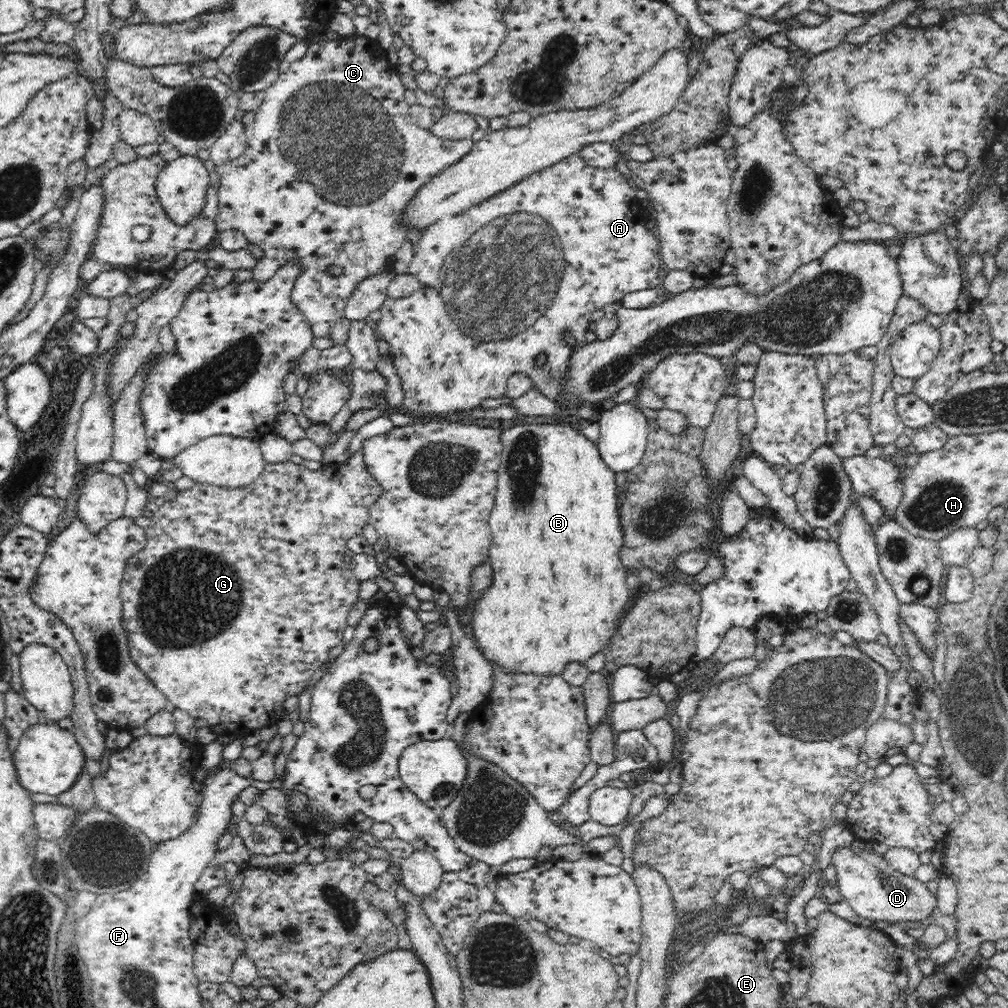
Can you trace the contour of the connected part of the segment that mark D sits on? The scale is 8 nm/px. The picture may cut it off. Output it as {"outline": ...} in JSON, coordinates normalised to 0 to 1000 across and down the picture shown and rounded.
{"outline":[[[833,839],[826,846],[824,857],[829,862],[832,886],[851,909],[864,915],[913,915],[930,899],[929,891],[909,870],[890,865],[873,848],[865,843]]]}

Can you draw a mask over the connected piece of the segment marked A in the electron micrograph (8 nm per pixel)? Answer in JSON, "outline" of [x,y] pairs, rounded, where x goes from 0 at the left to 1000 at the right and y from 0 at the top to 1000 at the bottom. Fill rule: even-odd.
{"outline":[[[569,152],[556,161],[544,165],[544,167],[530,171],[500,190],[495,190],[480,200],[466,205],[460,211],[442,215],[420,227],[419,234],[412,241],[412,251],[405,268],[405,272],[416,280],[416,287],[403,296],[384,296],[376,307],[379,315],[370,320],[375,334],[387,342],[387,353],[391,354],[390,358],[395,367],[395,373],[399,376],[402,394],[398,407],[407,412],[433,413],[434,417],[466,415],[463,413],[464,409],[476,404],[476,401],[483,395],[502,395],[504,375],[513,370],[524,373],[530,384],[534,385],[540,393],[552,397],[557,389],[557,378],[566,352],[570,346],[582,341],[581,329],[584,329],[583,323],[586,320],[587,311],[596,308],[601,302],[616,300],[622,292],[649,286],[658,281],[660,269],[657,266],[657,257],[654,253],[655,239],[647,227],[642,226],[641,221],[643,219],[642,203],[631,196],[630,189],[615,170],[585,165],[573,152]],[[563,328],[569,334],[570,343],[565,343],[561,339],[559,332]],[[538,349],[544,352],[544,359],[536,364],[532,362],[530,356]]]}

